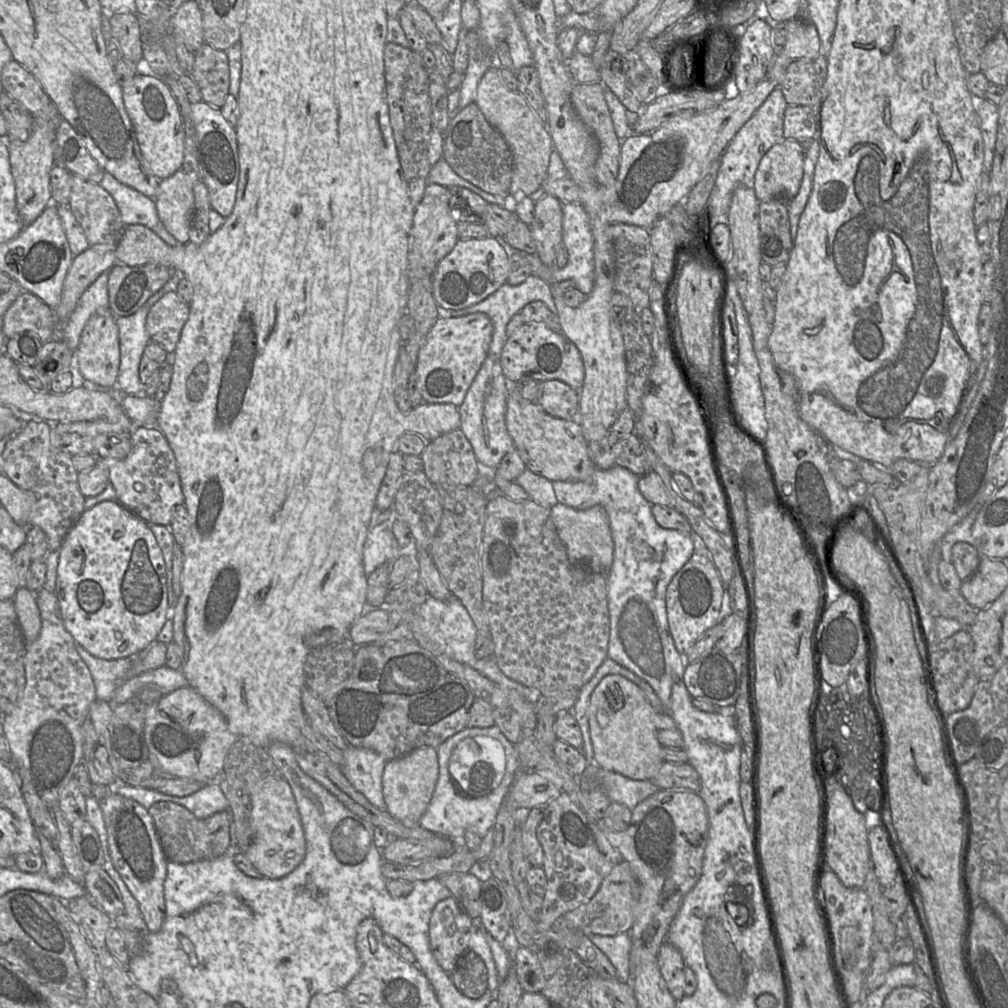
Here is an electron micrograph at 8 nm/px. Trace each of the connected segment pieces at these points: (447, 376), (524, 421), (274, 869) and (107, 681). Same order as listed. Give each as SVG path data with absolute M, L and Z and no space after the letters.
M484 313L439 318L424 337L415 364L415 388L426 403L461 406L487 357L493 335L491 319Z
M515 382L509 385L505 421L515 449L526 468L533 473L552 482L584 481L597 469L590 459L588 442L580 424L577 421L553 417L537 402L522 398L515 389Z
M281 775L267 776L255 784L251 793L251 821L254 840L244 854L262 877L279 879L297 868L306 854L306 840L291 787Z
M76 644L75 648L90 670L96 698L111 702L116 688L122 684L132 666L132 659L125 657L107 660L92 655L80 644Z

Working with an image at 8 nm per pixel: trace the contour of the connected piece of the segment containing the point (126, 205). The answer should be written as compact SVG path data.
M109 173L104 174L99 185L113 197L126 226L143 225L152 230L168 245L181 245L159 219L154 199L119 182Z

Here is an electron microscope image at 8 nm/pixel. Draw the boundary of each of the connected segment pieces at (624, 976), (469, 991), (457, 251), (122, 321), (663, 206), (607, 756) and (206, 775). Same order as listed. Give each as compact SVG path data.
M629 933L614 936L587 935L616 968L618 980L628 982L630 979L630 952L632 941Z
M466 950L458 959L456 968L449 974L456 988L466 997L478 999L488 989L488 971L484 961L472 950Z
M462 238L450 253L440 260L432 277L432 293L437 307L459 310L477 304L507 283L510 272L509 249L503 246L500 238Z
M159 290L136 313L116 317L120 345L120 367L116 385L128 395L144 393L139 377L139 364L145 347L152 340L146 329L146 318L150 308L162 296L162 290Z
M794 18L790 21L786 22L787 25L787 39L784 44L784 46L781 49L776 48L776 56L773 60L773 63L766 74L765 78L757 84L756 87L754 87L752 90L744 92L739 94L737 97L732 99L727 99L725 102L723 102L720 106L715 108L714 110L696 115L691 118L683 118L679 120L672 120L663 123L661 126L656 128L655 130L651 132L646 132L643 134L633 134L629 136L628 138L622 140L621 146L620 146L620 157L619 157L619 170L617 174L617 178L615 181L615 184L613 186L601 186L605 188L582 188L579 186L569 175L558 179L554 181L544 181L542 187L546 190L548 194L551 194L559 199L561 203L580 203L584 206L587 214L590 217L590 223L591 223L591 216L598 216L603 221L607 221L608 223L627 223L632 224L636 226L640 226L646 229L651 229L656 221L664 216L672 207L675 205L681 204L684 199L688 196L692 188L705 176L707 171L710 169L713 163L719 163L719 160L721 158L721 155L729 145L729 143L732 141L736 133L741 129L741 127L752 117L752 115L756 112L756 110L762 105L762 103L766 100L766 98L769 96L769 94L778 87L778 84L783 77L783 74L788 67L788 65L797 59L800 58L809 58L814 60L816 57L820 55L820 48L821 48L821 40L819 38L819 34L817 31L817 28L815 25L808 19L805 18Z
M618 674L601 679L587 709L594 760L600 767L633 780L651 780L663 759L655 729L655 711L639 687Z
M191 687L163 695L146 712L144 737L154 765L162 772L216 784L225 758L239 738L230 731L222 713Z

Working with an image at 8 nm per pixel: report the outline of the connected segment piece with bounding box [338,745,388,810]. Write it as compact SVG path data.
M348 745L342 750L340 770L351 785L374 806L385 810L382 776L388 760L377 752Z

